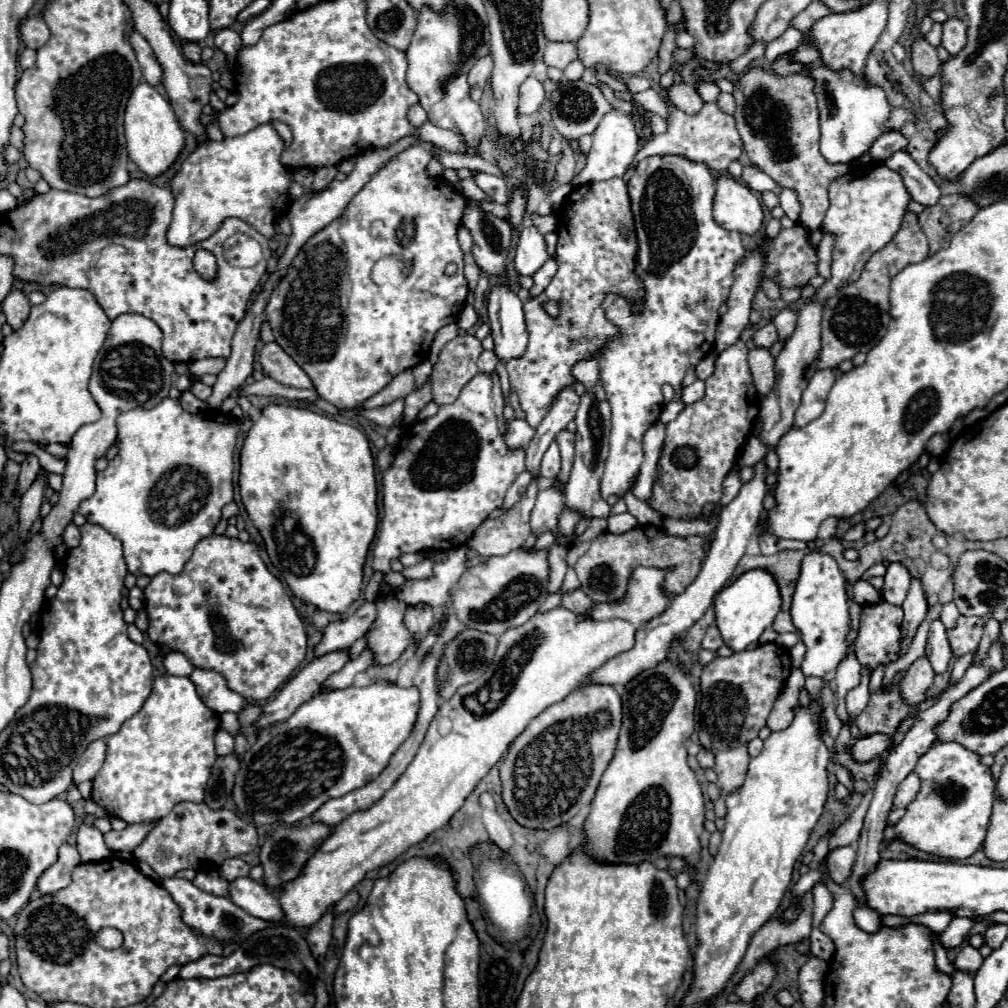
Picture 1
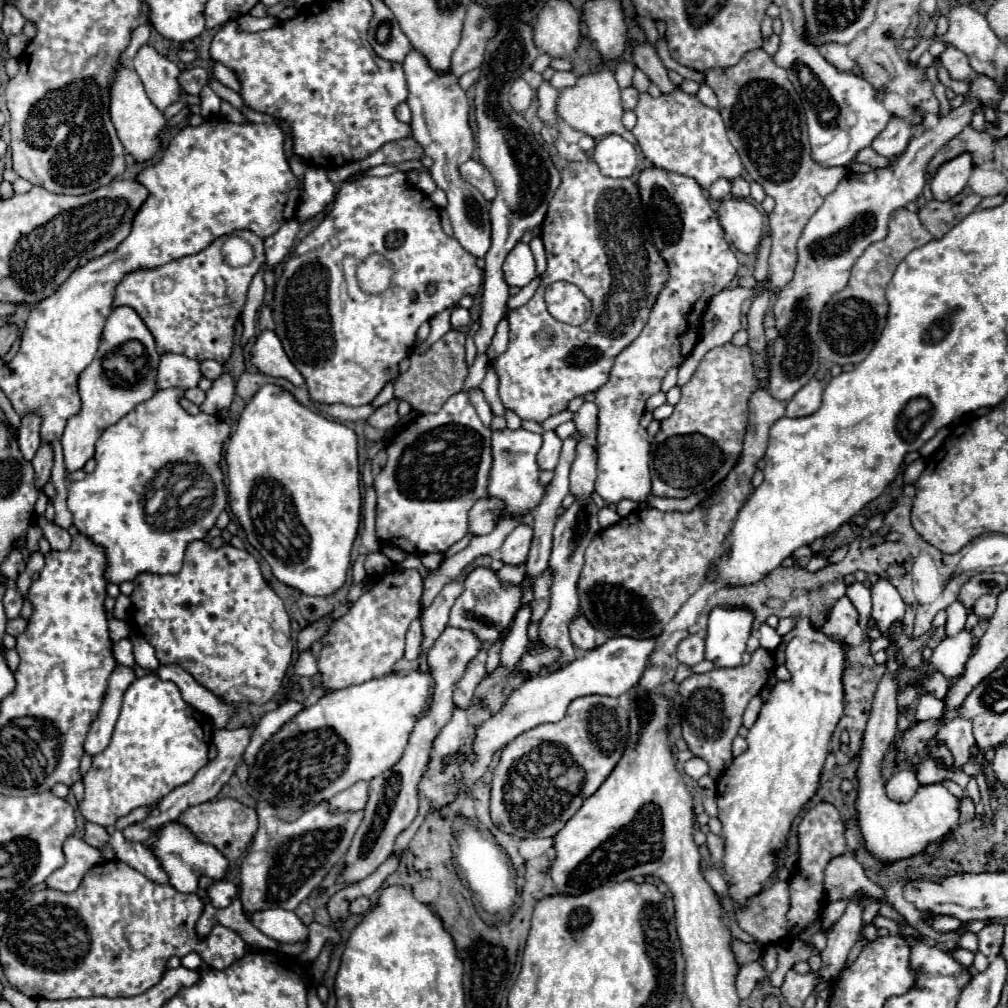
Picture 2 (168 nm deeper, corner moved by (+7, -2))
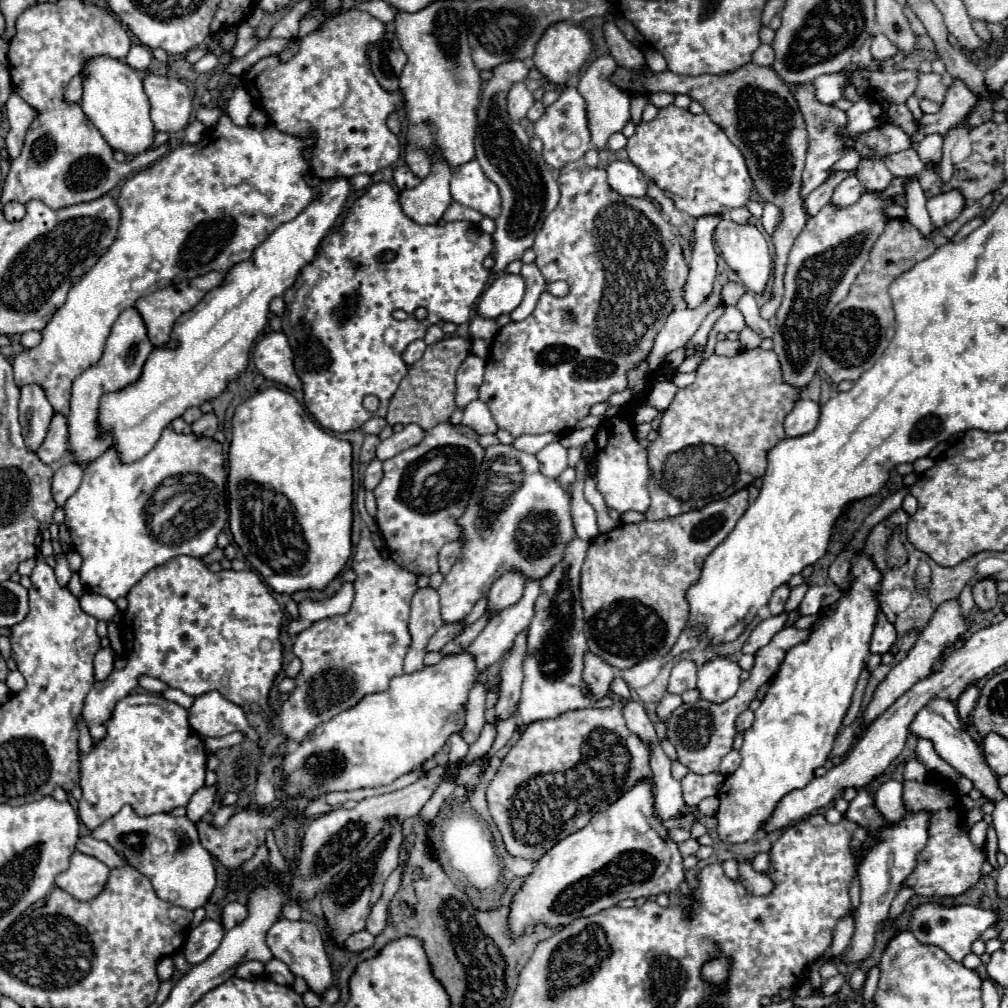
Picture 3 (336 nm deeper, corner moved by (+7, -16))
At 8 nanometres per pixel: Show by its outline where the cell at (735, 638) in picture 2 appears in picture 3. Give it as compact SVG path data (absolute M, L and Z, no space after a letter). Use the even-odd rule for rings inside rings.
M716 658L698 670L696 690L702 700L722 704L730 700L740 684L740 666L726 658Z

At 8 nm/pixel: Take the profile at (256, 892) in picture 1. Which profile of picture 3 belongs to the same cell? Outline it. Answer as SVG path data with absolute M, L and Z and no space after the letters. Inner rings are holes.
M278 920L270 930L268 930L268 948L272 950L274 958L282 960L296 976L304 978L308 988L322 996L328 988L332 988L334 984L334 972L332 972L332 966L330 966L330 960L328 960L328 954L324 950L324 938L318 930L316 924L312 922L292 922L292 920Z

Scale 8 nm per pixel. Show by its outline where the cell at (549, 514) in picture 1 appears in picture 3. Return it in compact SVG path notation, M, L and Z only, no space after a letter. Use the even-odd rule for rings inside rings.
M508 572L508 576L502 576L490 588L486 612L490 616L496 616L504 608L514 606L522 598L522 592L524 592L524 578L518 572Z

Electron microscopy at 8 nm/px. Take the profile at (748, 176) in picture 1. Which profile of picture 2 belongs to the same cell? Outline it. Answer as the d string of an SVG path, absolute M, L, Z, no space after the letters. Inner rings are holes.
M734 178L732 180L732 196L736 196L736 198L748 198L750 196L750 184L748 184L748 180L744 180L744 178Z

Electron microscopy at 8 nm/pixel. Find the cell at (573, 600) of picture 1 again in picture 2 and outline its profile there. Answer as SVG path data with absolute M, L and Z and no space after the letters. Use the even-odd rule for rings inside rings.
M578 614L570 624L568 624L568 630L570 630L570 638L574 642L576 648L580 650L590 650L594 648L594 634L596 634L596 628L588 622L588 618L584 614Z

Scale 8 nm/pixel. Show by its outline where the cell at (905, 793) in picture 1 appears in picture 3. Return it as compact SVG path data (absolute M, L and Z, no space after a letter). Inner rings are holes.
M886 780L874 792L874 806L886 822L898 822L906 816L902 802L902 784L896 780Z

